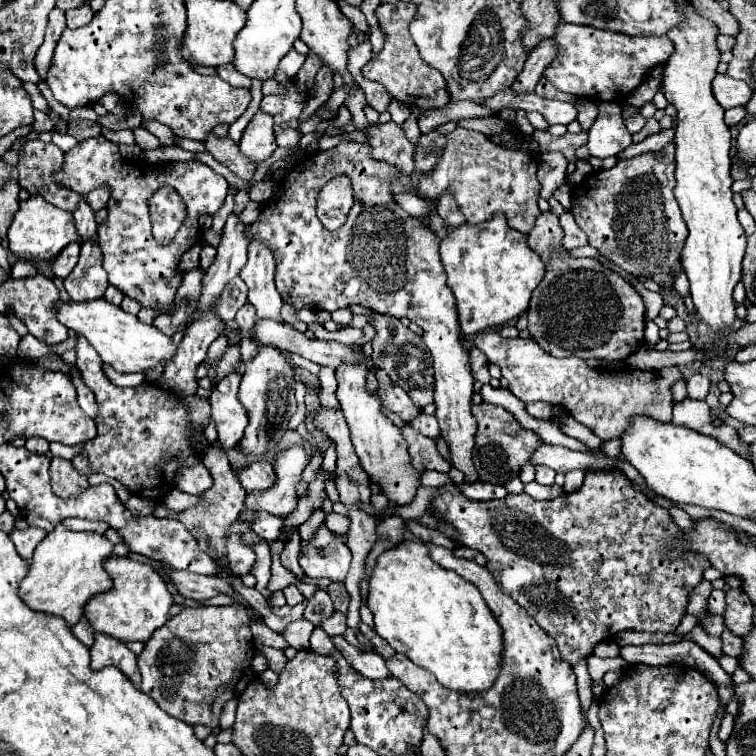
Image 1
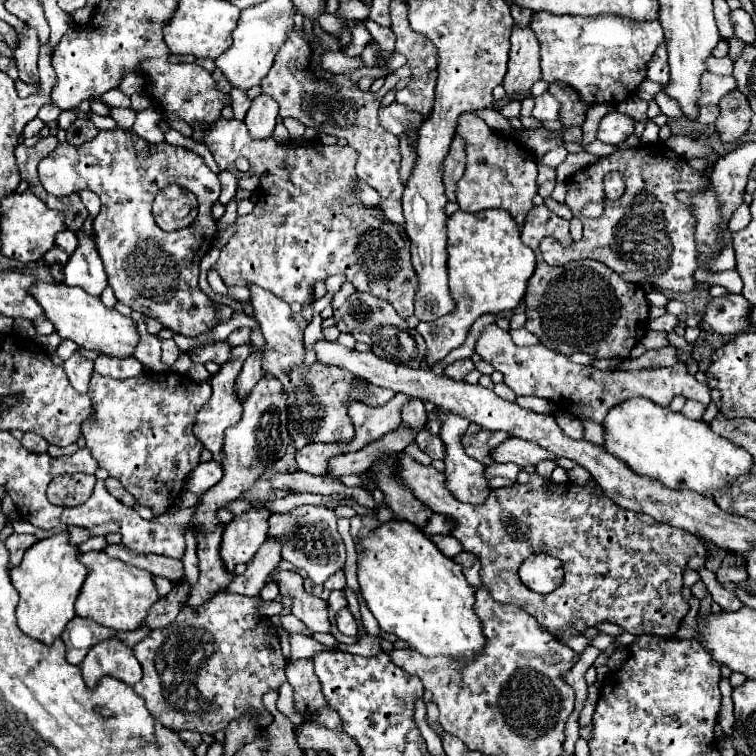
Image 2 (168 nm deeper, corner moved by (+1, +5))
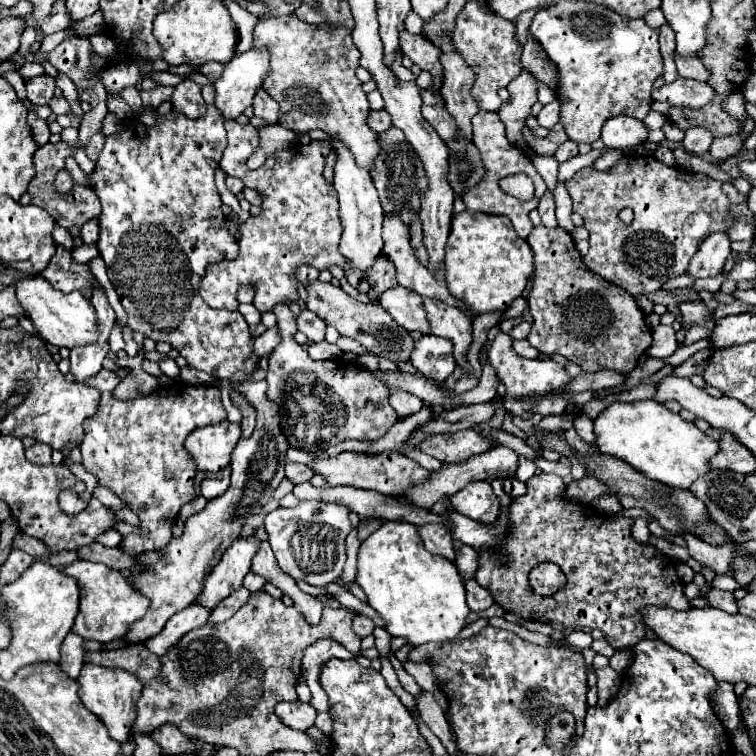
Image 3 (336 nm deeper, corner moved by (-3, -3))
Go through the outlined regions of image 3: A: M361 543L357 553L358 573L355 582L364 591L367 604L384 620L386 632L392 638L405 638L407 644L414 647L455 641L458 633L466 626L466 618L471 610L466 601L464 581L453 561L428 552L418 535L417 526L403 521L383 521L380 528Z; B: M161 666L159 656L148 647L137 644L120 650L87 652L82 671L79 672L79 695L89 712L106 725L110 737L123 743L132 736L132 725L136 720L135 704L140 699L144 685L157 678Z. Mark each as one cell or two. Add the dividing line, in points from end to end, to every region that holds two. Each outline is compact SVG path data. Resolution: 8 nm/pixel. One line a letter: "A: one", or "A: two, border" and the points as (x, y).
A: one
B: two, border (85, 663), (90, 661), (108, 667), (123, 667), (131, 671), (144, 684)

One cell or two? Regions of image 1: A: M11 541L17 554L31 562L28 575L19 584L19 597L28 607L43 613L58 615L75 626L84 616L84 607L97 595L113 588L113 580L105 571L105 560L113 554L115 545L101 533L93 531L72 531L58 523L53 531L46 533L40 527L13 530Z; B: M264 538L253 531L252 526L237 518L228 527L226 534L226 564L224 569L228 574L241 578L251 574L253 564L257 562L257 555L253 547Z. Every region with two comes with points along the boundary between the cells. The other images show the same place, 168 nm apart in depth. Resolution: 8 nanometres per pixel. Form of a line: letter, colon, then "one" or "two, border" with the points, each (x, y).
A: two, border (47, 533), (34, 548), (30, 560)
B: one

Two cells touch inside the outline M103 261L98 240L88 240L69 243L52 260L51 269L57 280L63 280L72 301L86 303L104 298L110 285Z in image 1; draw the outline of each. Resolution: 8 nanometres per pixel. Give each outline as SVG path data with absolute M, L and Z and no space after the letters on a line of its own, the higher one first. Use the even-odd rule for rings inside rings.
M97 239L80 242L78 263L69 276L62 279L72 301L86 303L104 298L110 283L103 261L104 255Z
M80 242L69 243L68 246L63 248L59 255L52 260L51 269L57 280L62 280L69 276L71 270L78 263L78 256L80 254Z

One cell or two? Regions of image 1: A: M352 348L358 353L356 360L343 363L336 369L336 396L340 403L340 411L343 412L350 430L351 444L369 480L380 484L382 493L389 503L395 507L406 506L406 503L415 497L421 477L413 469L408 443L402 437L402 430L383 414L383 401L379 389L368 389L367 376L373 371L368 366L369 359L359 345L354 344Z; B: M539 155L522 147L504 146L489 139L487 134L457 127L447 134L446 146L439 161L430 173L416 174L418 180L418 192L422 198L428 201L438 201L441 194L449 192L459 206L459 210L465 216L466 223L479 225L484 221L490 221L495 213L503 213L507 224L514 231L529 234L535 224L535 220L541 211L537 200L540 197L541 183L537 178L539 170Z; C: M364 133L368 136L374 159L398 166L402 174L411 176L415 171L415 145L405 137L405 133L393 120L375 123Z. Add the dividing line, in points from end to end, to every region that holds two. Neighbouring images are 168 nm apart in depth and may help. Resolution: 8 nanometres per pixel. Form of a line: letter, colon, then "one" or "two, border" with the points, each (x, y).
A: one
B: one
C: one

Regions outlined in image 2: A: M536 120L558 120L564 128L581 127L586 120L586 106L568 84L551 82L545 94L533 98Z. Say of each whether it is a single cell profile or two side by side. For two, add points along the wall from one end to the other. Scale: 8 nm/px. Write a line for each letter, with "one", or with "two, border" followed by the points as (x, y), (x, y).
A: two, border (548, 90), (559, 104), (558, 119)

